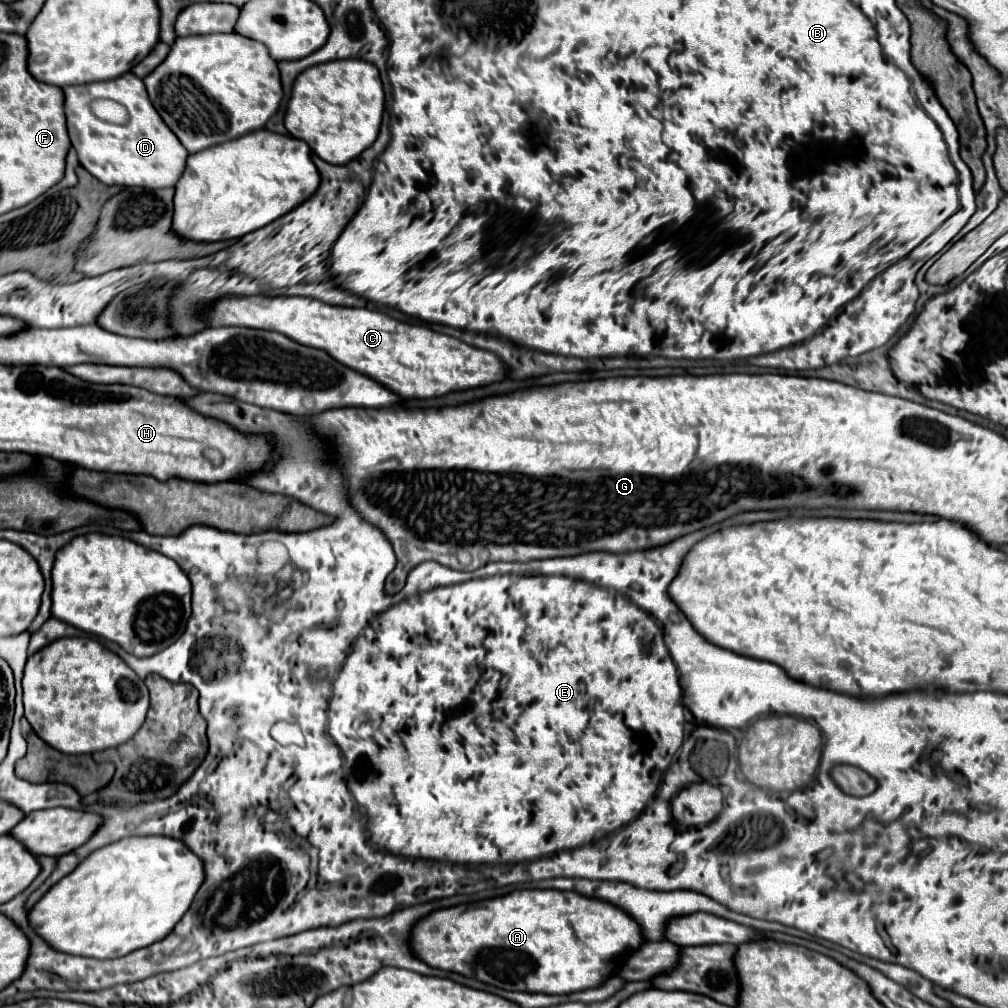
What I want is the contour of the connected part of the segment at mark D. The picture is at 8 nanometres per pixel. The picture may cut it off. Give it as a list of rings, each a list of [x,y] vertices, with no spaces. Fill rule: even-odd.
[[[125,73],[111,81],[85,83],[75,87],[65,87],[65,115],[67,115],[67,131],[71,137],[71,145],[77,151],[79,163],[105,185],[123,185],[123,187],[149,187],[163,189],[175,187],[179,181],[185,161],[189,153],[185,147],[173,137],[167,125],[161,121],[157,111],[153,109],[145,85],[133,73]],[[95,97],[107,97],[125,105],[131,121],[125,125],[115,125],[93,117],[89,109],[89,101]]]

